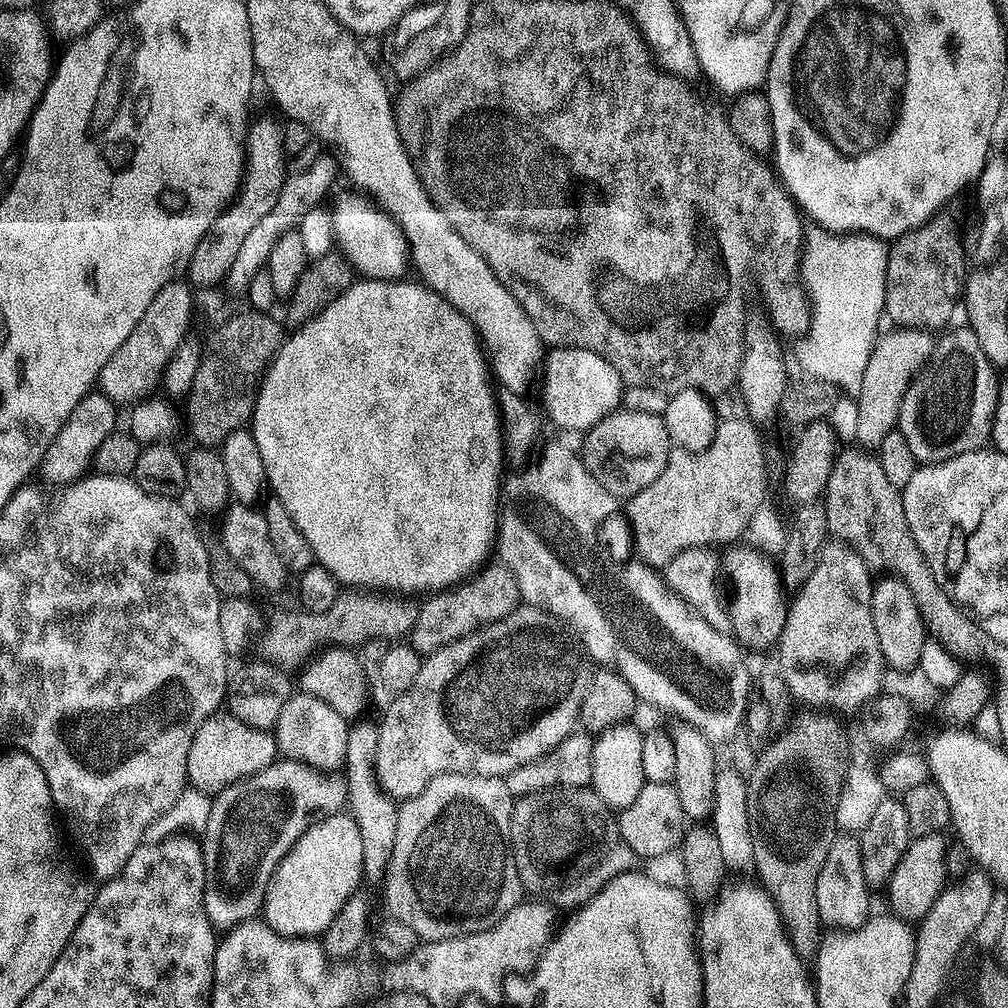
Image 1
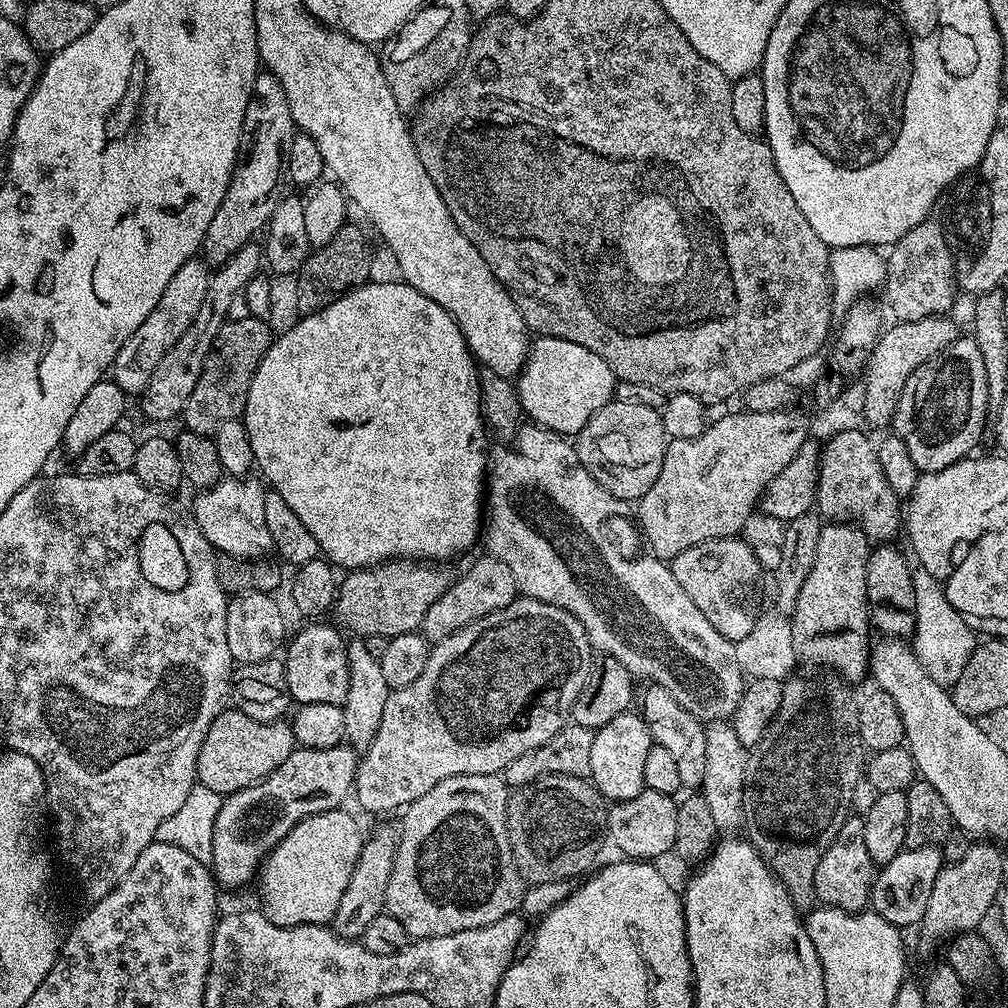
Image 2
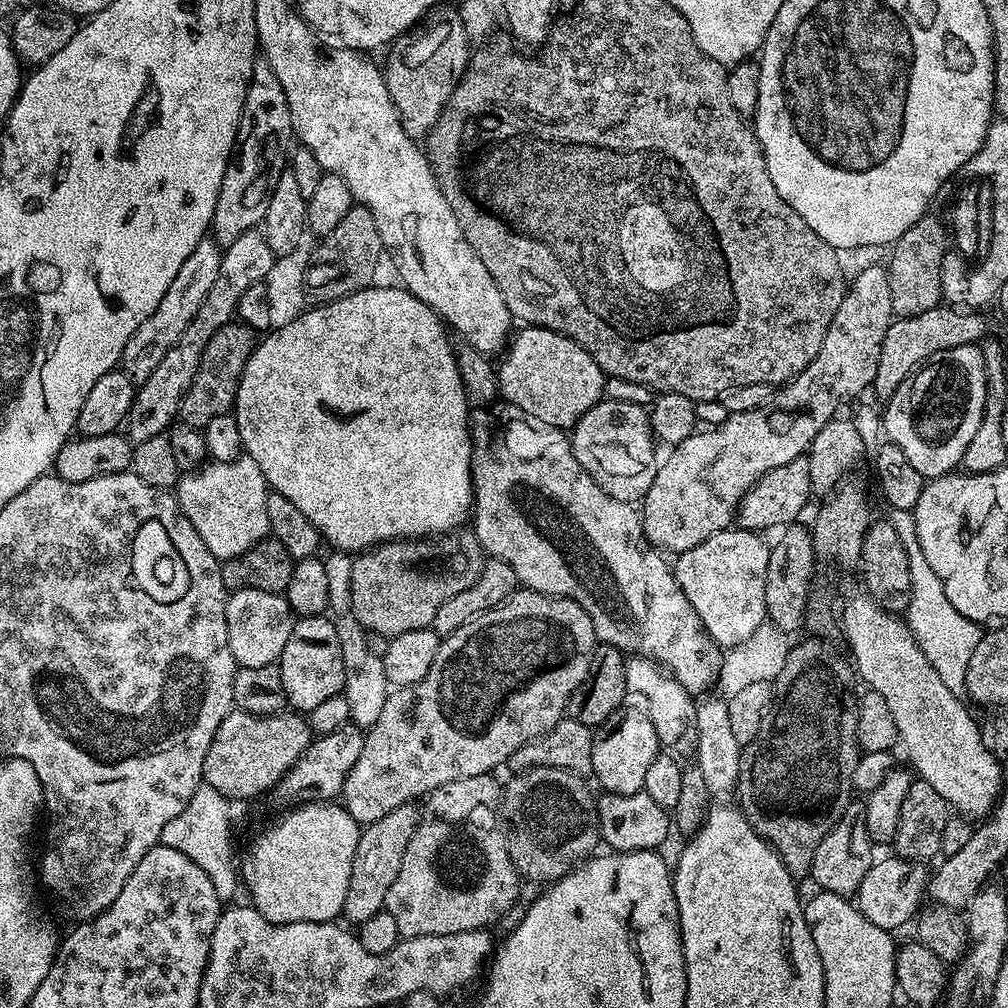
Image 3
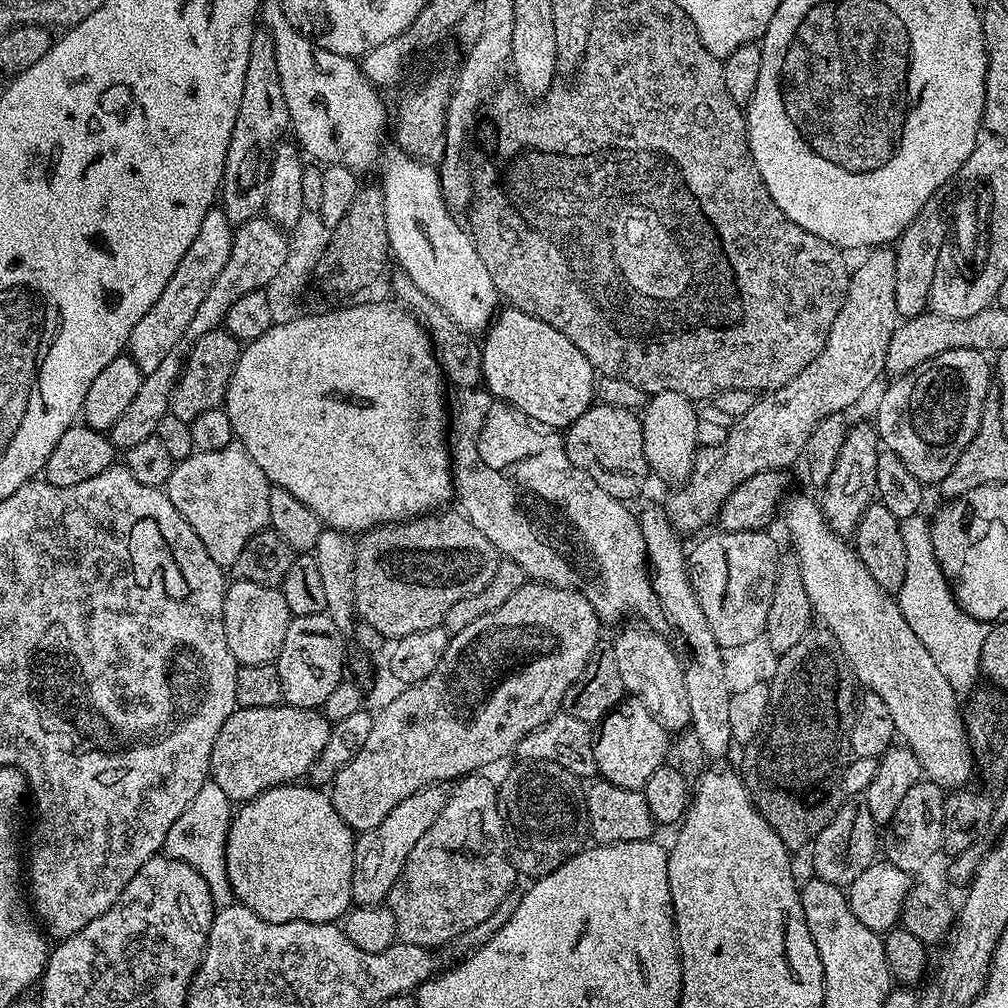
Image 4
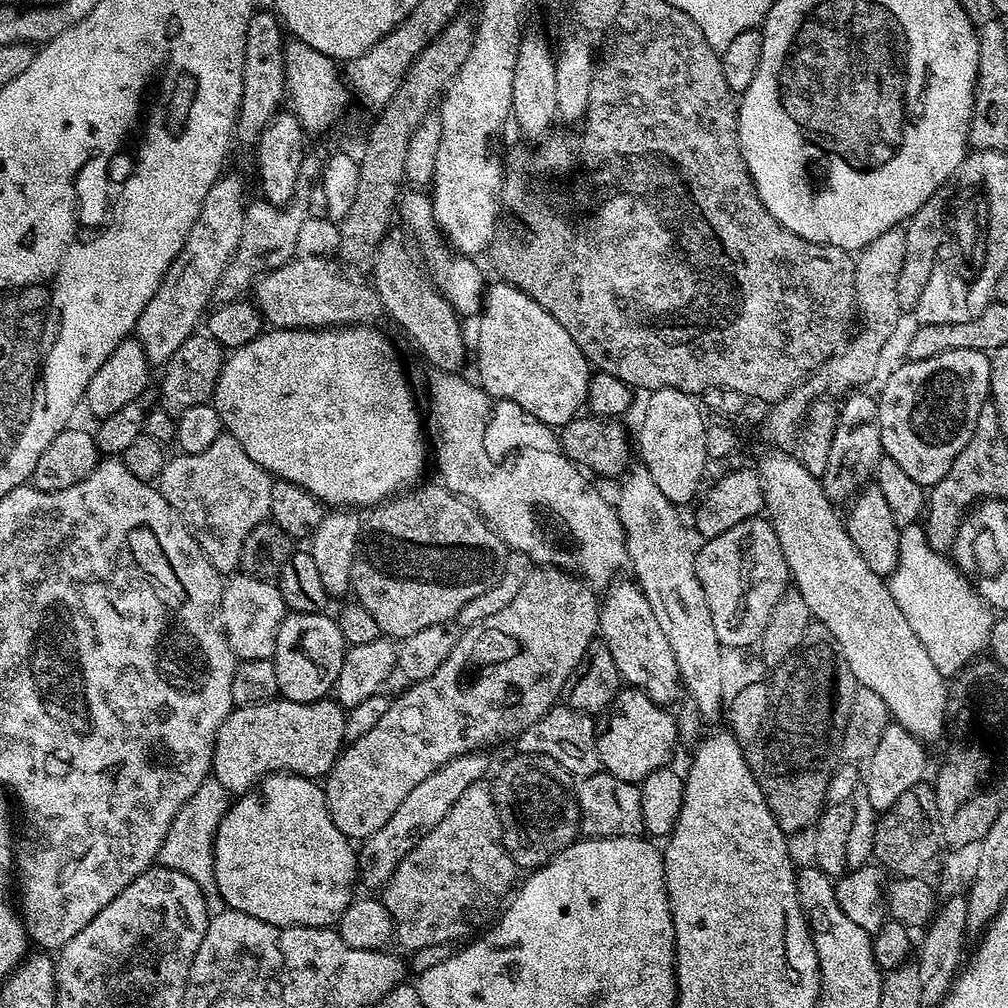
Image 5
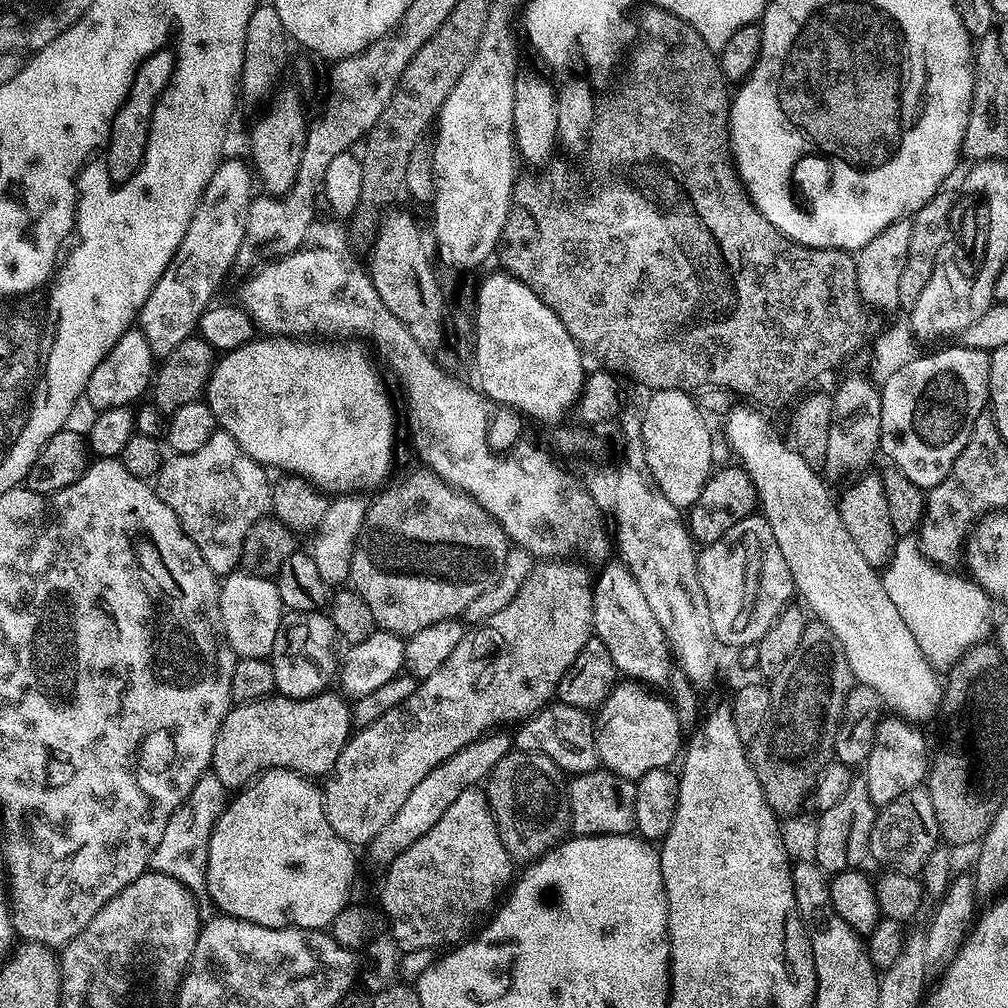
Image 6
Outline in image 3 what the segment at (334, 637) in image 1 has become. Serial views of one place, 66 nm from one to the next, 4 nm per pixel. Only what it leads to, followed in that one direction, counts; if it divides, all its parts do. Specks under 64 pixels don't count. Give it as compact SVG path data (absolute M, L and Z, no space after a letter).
M464 531L445 532L442 536L431 538L413 538L407 541L406 546L396 542L391 546L369 548L353 559L350 582L352 613L365 632L377 632L391 638L406 634L406 630L430 628L434 622L434 614L438 614L442 602L454 598L454 594L462 594L462 590L478 582L484 569L486 553L478 542L475 531Z

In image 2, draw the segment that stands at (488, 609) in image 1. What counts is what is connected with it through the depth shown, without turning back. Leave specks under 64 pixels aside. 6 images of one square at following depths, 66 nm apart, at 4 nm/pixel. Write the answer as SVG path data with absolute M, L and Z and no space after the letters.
M484 554L481 560L476 560L469 566L465 576L457 575L442 598L438 598L438 602L434 602L430 610L426 610L426 618L422 618L418 631L429 642L445 640L450 638L450 634L470 626L478 618L510 606L510 602L517 598L518 589L514 574L510 574L510 566L506 566L506 562L496 556Z

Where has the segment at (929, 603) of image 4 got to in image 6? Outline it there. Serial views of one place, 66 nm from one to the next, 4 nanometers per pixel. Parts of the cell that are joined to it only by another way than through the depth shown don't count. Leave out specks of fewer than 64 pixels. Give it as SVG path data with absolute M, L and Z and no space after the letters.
M915 535L902 536L896 541L892 559L882 572L886 594L906 622L907 629L918 642L918 650L937 670L947 670L976 644L987 641L994 628L993 597L973 579L962 580L949 571L929 563L920 553L920 541Z

